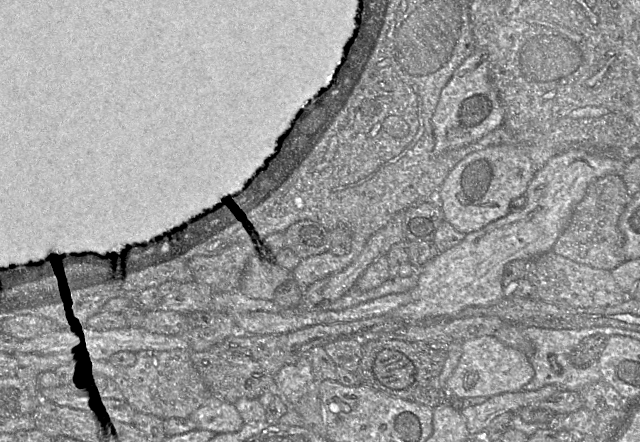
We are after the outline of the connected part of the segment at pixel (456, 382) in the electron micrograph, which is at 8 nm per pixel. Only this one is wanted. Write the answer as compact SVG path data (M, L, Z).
M494 336L465 340L461 347L459 363L446 383L451 394L460 399L478 396L490 398L506 392L522 391L524 385L534 376L533 367L527 356Z

